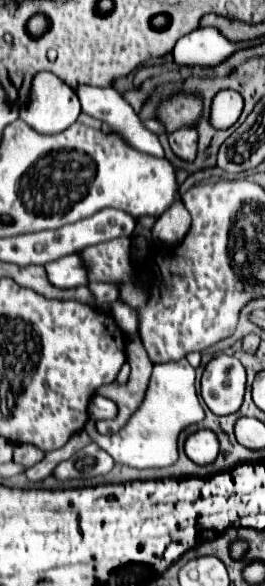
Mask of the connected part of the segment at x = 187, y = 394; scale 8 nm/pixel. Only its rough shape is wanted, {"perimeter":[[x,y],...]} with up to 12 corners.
{"perimeter":[[187,359],[153,365],[129,421],[85,431],[117,463],[167,467],[205,419]]}

